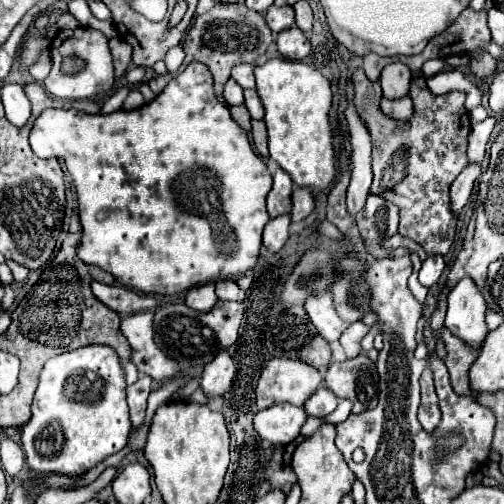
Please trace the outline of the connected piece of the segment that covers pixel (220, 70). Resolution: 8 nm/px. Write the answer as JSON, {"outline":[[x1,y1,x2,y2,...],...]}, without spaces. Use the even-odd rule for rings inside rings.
{"outline":[[216,1,214,9,210,9,204,15,198,15,196,21,192,23,190,31,186,33,186,39,184,39,186,59,180,69,183,71,192,61,206,63,214,75,216,95,220,101,224,101,222,91,224,91,226,81,230,79,230,69,240,63,254,63,258,55,266,53,266,49,272,41,274,41,274,37,272,37,270,27,266,25,264,17,260,13,250,11,244,5,244,1,228,3,228,5]]}

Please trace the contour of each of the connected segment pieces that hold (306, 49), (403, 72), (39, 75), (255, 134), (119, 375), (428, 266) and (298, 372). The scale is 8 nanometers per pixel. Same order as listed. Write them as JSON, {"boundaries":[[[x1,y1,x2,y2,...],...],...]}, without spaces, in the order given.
{"boundaries":[[[296,25,278,33,276,45,278,45,280,55,286,59,292,59,292,61,302,61,310,53,310,41]],[[390,63,384,67,380,75,380,85,386,99,400,99,406,97,410,91,412,71,404,63]],[[48,51,40,57,40,61,30,69,30,75,38,81,38,83,42,83,46,77,48,77,48,73,50,73,50,55,48,55]],[[252,121,252,141,254,147,262,157,268,157,268,137,266,137,266,123,264,121]],[[86,345,46,361,32,403,32,417,22,427,22,449,26,451,26,461,32,471,76,477,96,467,108,455,118,453,126,445,130,429,132,425,126,403,126,375,118,353,106,345]],[[432,255,432,257,428,257,424,263,422,263,422,269,420,269,420,283,424,285,424,287,432,287,432,285,436,285,438,283,438,279,440,279,440,275,442,275,442,271,444,271,444,259,440,257,440,255]],[[270,359,262,369,256,385,258,409,276,403,292,403,302,407,304,401,322,385,320,371,308,363,294,359]]]}

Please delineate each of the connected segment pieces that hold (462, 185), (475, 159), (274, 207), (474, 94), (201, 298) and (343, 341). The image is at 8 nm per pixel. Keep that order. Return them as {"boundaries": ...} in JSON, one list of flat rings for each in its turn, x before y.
{"boundaries":[[[468,165,452,183,450,187,450,209,454,211,454,215,458,217,462,207,468,203,468,197,472,193,474,181,480,175,480,165]],[[488,117,486,123,482,121,482,123,476,123,476,125,472,127,472,133,470,133,470,137,468,137,468,161,470,161,470,163,482,163,484,153,486,153,486,143,488,143,486,135,482,137,482,127,488,127,488,131,492,133,494,123,496,123,496,119,494,119,494,117]],[[278,169,274,175,272,191,268,193,268,215,272,219,278,215,284,215,284,213,290,213,292,189,294,189,294,183,292,183,290,175,286,175,282,169]],[[444,69,444,71,436,73,434,77,428,77,428,87,436,95,442,95,446,91,462,91,462,93,466,93,464,107,468,111,478,107,480,99,482,99,482,93,480,93,478,85,472,81,470,75,462,73,460,69]],[[214,283,192,287,186,293,186,305,196,311,210,311,216,305,216,301,218,301,218,297,214,293]],[[356,321,356,323,352,323,344,333,342,333,342,337,340,337,340,345,342,345,342,349,346,351,346,355,358,355,360,353,360,341,362,341,362,337,368,333,370,329,362,323,362,321]]]}

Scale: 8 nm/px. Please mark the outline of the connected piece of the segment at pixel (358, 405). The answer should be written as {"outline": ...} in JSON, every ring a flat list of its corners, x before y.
{"outline":[[358,355,346,361,330,363,326,371,326,387,340,399,354,403,352,413,362,413,378,403,378,371,366,357]]}

